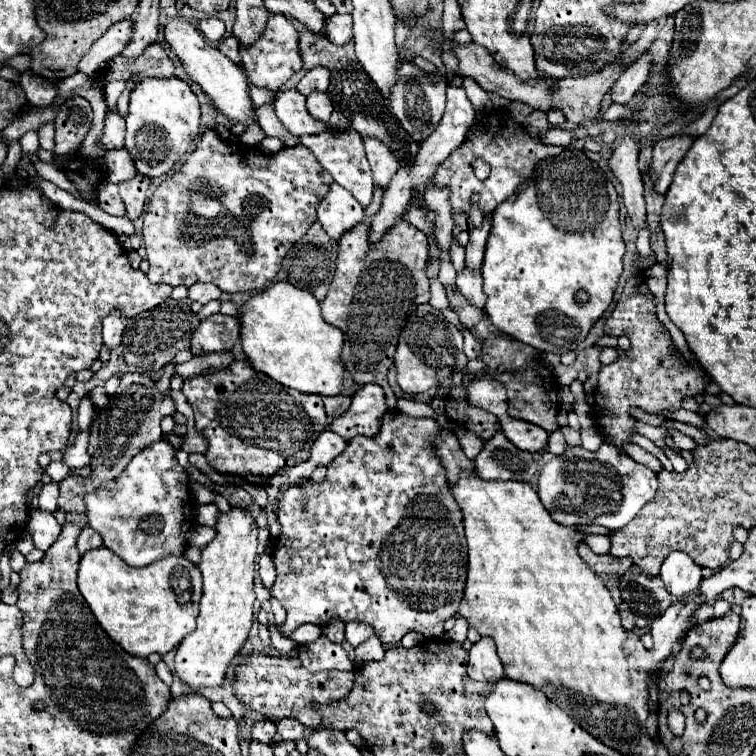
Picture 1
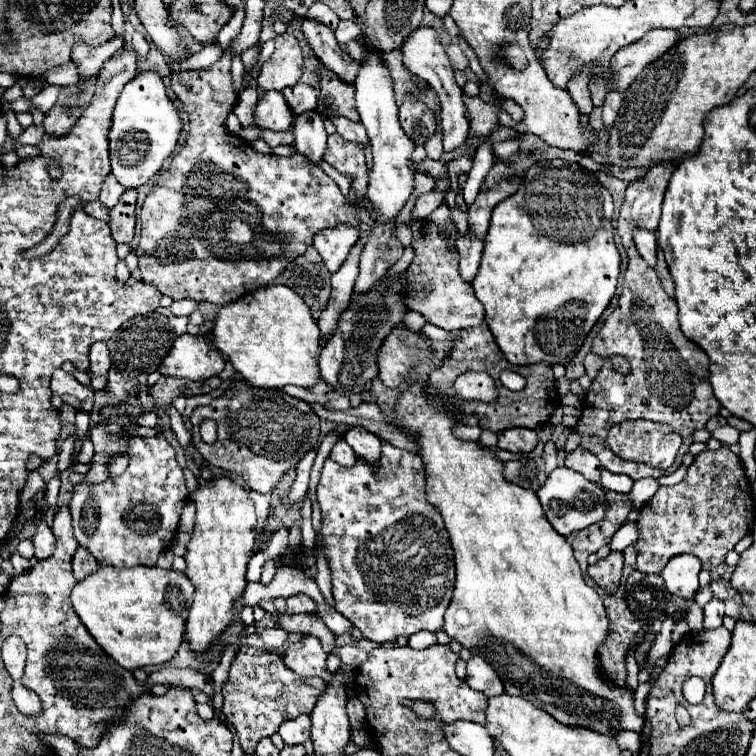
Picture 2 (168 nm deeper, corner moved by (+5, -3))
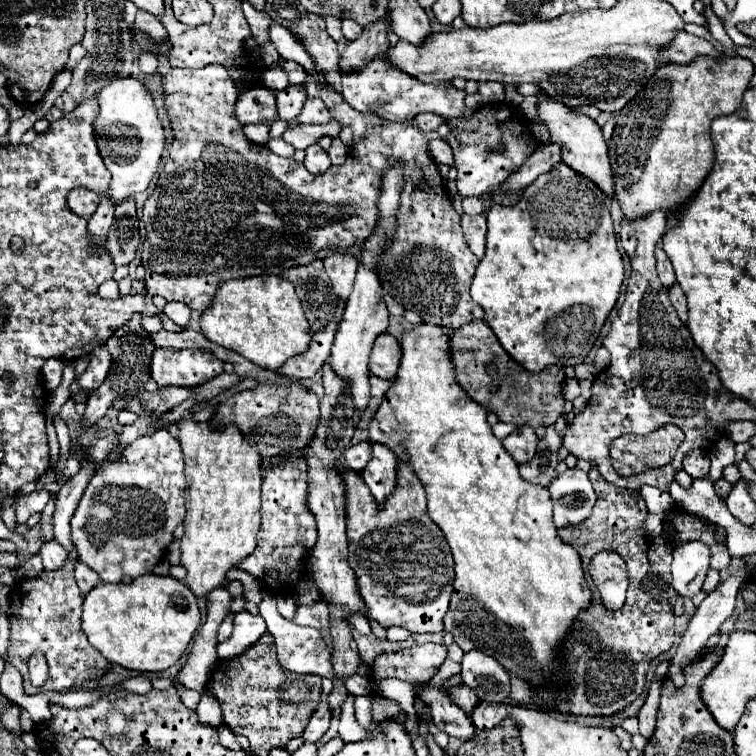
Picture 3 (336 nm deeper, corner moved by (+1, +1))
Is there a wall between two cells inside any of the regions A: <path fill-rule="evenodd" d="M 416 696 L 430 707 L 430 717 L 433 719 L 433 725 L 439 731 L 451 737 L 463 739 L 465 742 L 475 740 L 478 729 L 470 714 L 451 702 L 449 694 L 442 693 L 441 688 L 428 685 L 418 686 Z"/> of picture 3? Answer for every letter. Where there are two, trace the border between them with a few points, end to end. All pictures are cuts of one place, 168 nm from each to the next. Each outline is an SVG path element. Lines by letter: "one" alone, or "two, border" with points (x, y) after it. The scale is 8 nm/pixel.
A: one

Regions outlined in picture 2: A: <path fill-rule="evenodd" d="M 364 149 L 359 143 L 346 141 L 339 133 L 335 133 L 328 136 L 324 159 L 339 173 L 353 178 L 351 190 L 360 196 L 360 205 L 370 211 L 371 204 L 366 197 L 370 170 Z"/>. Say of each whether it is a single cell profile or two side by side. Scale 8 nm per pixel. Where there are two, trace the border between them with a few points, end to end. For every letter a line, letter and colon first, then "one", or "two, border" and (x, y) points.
A: one

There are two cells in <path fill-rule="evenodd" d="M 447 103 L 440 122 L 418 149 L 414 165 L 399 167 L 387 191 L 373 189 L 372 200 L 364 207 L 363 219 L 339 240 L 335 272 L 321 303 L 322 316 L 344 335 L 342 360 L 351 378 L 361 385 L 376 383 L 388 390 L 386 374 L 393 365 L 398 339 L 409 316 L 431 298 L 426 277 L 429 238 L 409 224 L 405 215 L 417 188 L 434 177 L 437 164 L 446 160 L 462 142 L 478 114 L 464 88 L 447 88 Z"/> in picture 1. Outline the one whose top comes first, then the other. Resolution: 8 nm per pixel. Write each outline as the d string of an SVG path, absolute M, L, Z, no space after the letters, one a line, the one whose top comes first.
M449 85L446 94L447 103L444 109L444 115L442 115L440 122L436 124L430 136L422 141L422 146L418 149L414 165L399 167L390 185L388 185L387 191L383 191L380 211L372 218L370 229L371 242L380 241L384 232L387 232L388 228L392 228L396 217L407 214L410 207L410 199L412 199L415 190L425 187L427 181L434 177L437 164L446 160L451 152L454 152L462 142L467 140L466 133L472 124L474 124L475 116L478 114L475 106L472 105L471 99L466 95L464 88L454 88L454 86Z
M373 189L372 200L364 207L363 219L339 240L335 272L321 303L322 316L344 335L342 360L351 378L361 385L376 383L388 390L386 374L393 365L398 339L409 316L431 298L426 277L429 238L409 224L405 215L396 217L392 228L378 242L371 242L372 218L380 211L383 191Z

